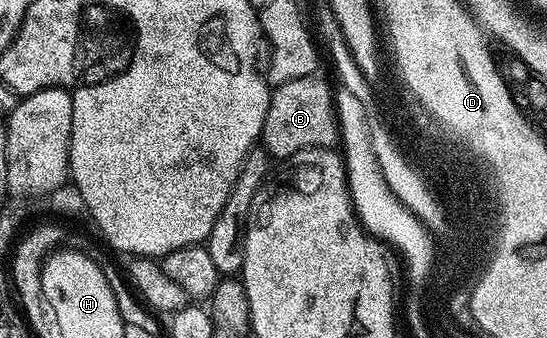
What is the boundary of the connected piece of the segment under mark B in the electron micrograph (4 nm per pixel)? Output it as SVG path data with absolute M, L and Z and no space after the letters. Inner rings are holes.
M321 76L296 78L276 87L269 95L267 116L259 139L265 153L274 159L284 160L312 146L336 147L339 142L339 125L334 95Z

